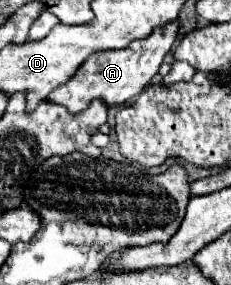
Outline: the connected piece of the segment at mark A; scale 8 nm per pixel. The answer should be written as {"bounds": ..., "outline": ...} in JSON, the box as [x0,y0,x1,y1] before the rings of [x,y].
{"bounds":[46,21,178,113],"outline":[[[172,21],[166,27],[158,27],[154,29],[154,33],[148,39],[138,39],[132,41],[128,47],[124,49],[108,49],[108,51],[98,51],[94,55],[90,55],[74,73],[74,77],[70,77],[70,81],[62,83],[58,89],[54,89],[46,101],[54,103],[54,105],[62,105],[66,107],[70,113],[80,113],[84,111],[90,101],[94,99],[102,99],[106,103],[106,107],[118,107],[124,105],[128,99],[136,97],[138,93],[142,93],[144,87],[150,85],[152,77],[158,73],[160,63],[164,59],[164,55],[170,51],[172,43],[176,41],[178,35],[178,21]]]}

